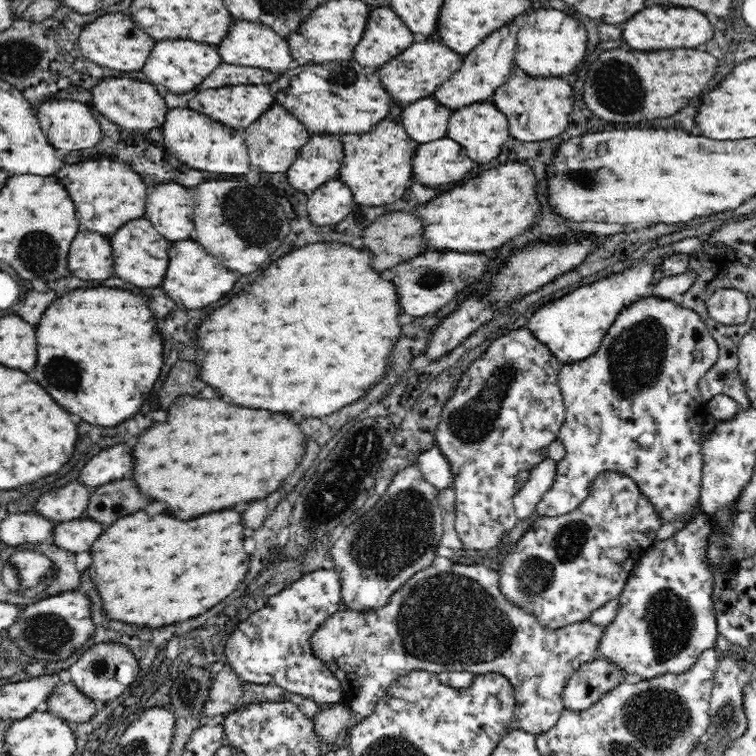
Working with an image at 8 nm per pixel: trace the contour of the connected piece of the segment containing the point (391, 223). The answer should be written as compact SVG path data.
M392 212L376 218L362 232L362 244L372 252L372 268L388 270L394 262L418 256L424 250L418 230L422 226L412 214Z

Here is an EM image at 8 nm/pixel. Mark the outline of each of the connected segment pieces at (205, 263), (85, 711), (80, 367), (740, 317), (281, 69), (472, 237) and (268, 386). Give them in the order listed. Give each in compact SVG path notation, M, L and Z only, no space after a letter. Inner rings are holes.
M184 240L184 242L176 242L170 248L168 272L166 272L166 280L162 286L174 302L178 302L186 308L204 308L204 306L220 300L224 294L228 294L232 290L234 282L236 282L234 272L224 268L214 256L206 254L206 250L202 250L202 246L198 246L198 242Z
M71 682L60 684L52 694L44 709L64 721L90 721L97 714L99 704L82 695Z
M76 288L54 300L36 326L36 340L38 362L30 378L60 406L94 426L116 426L140 412L162 370L162 340L154 316L140 296L120 288Z
M722 287L714 290L701 305L710 320L723 326L741 325L749 314L749 298L734 287Z
M234 20L230 26L226 38L218 44L218 54L222 56L222 62L238 64L238 66L254 66L276 73L284 73L294 66L293 58L290 58L290 47L287 39L276 34L270 27L262 23L244 20Z
M510 162L486 170L462 186L416 208L416 216L426 224L424 242L436 250L458 252L484 252L506 244L532 226L536 212L538 200L534 172L522 162Z
M340 242L308 244L304 248L298 248L296 252L290 252L286 256L278 258L276 262L272 262L260 274L260 278L250 284L250 288L246 286L246 294L234 296L226 306L214 310L210 316L206 316L202 320L202 324L196 328L198 348L206 352L206 358L200 364L200 378L208 386L216 388L222 396L232 400L232 404L236 404L236 406L270 410L270 412L302 412L306 418L308 416L322 418L330 412L344 408L346 404L352 404L354 400L364 396L374 382L378 382L382 378L384 368L386 368L386 358L388 358L396 338L400 336L398 314L400 314L400 310L398 310L398 298L394 298L394 288L390 286L390 282L382 280L374 270L370 270L370 254L366 254L366 250L354 250L352 246L346 246Z

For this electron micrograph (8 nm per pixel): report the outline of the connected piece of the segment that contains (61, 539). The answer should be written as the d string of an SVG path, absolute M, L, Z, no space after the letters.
M91 519L57 523L50 534L51 543L67 552L86 552L86 546L98 538L98 530L102 526Z

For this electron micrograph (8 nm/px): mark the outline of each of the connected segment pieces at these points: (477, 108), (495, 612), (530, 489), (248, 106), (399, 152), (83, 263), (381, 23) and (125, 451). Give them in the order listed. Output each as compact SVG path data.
M490 101L470 103L454 110L450 115L447 137L460 143L466 149L466 155L472 159L472 162L484 164L484 162L494 160L502 152L504 142L510 138L508 119Z
M436 556L433 564L430 564L428 568L419 570L416 574L413 574L413 577L409 581L400 586L400 590L392 594L390 602L384 608L370 610L368 613L342 608L330 616L330 618L327 618L322 626L318 626L318 630L314 632L313 638L310 638L310 645L312 645L314 653L316 653L316 657L320 657L324 661L324 664L330 667L330 671L337 676L337 680L342 686L342 703L351 710L356 722L360 722L362 719L371 716L378 702L383 698L383 694L387 688L396 679L412 671L427 671L436 674L442 672L468 672L472 675L497 672L497 674L506 675L509 678L509 682L513 684L515 691L515 712L514 717L509 722L510 730L522 730L532 735L538 735L551 730L550 728L553 728L558 719L561 718L562 712L565 710L561 698L562 692L564 692L570 676L576 673L581 665L595 658L599 638L602 638L604 629L604 626L596 626L588 621L564 626L562 629L546 629L545 626L538 624L533 614L523 612L521 608L517 608L517 606L506 600L506 597L500 592L498 572L496 570L486 568L483 564L474 564L474 566L470 566L470 564L450 564L450 560L447 557Z
M548 457L529 470L529 477L524 487L513 498L516 516L529 522L536 516L537 504L544 493L554 485L558 461Z
M268 86L208 88L190 100L190 108L226 126L246 130L268 110Z
M382 120L366 134L343 134L339 137L342 140L342 144L346 146L346 150L344 150L346 156L344 156L339 170L339 178L350 187L353 193L353 200L356 200L356 208L360 204L364 204L364 206L392 204L392 202L396 202L396 200L400 200L404 196L404 192L408 188L408 182L412 182L413 179L413 158L419 145L419 142L410 138L410 135L406 133L404 125L400 124L400 122Z
M78 232L70 252L68 270L82 280L106 280L112 276L110 240L94 232Z
M388 5L374 6L368 13L367 25L360 42L354 47L353 59L374 70L414 43L414 32Z
M116 444L88 460L80 470L78 482L92 488L102 484L105 486L112 480L120 480L126 470L130 470L130 448L124 444Z

